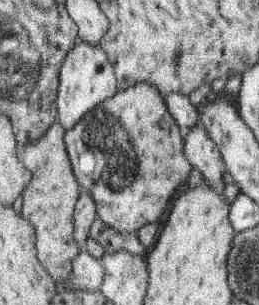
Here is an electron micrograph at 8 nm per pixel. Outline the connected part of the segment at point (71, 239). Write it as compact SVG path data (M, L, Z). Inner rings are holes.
M57 122L57 125L51 127L43 138L19 148L21 162L33 174L23 193L23 216L37 229L39 248L37 255L49 275L57 279L60 287L61 283L71 275L73 259L76 259L82 250L76 239L76 207L85 186L81 186L81 182L77 180L73 171L75 167L68 148L65 147L64 134L68 131L69 128Z

